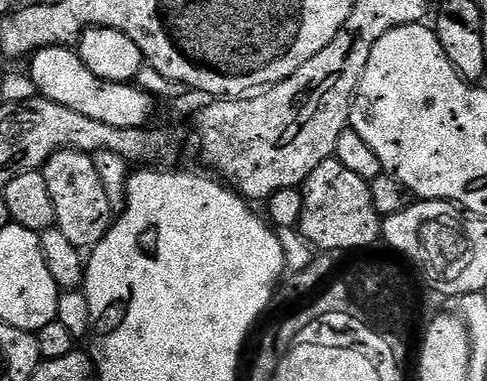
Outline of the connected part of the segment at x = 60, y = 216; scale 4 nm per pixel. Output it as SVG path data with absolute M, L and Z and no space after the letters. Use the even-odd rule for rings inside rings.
M62 148L43 163L41 171L45 186L49 186L49 198L53 198L55 227L80 250L90 250L103 241L113 223L113 209L97 174L94 155Z

